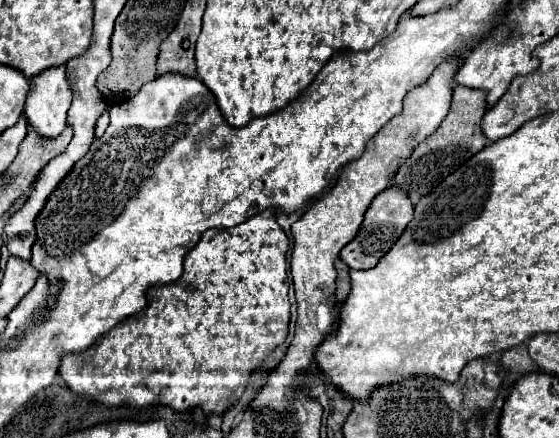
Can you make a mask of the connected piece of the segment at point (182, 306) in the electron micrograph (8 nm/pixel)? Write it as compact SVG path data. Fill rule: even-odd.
M263 210L261 214L255 214L253 218L245 220L243 224L239 226L233 226L233 228L223 228L223 230L207 230L201 240L197 242L197 246L187 252L185 260L183 260L183 274L179 280L171 282L171 284L165 284L157 290L157 296L155 300L139 314L119 322L113 330L109 330L107 334L99 336L95 340L95 344L91 348L87 348L85 352L75 352L75 354L67 354L63 360L61 360L61 368L59 368L59 376L69 384L69 388L73 392L79 392L79 394L85 394L101 404L107 404L107 406L137 406L137 408L143 408L143 406L151 406L151 404L167 404L175 410L191 410L195 406L201 406L205 410L205 414L223 414L229 404L233 406L247 382L249 382L249 376L253 374L253 370L279 346L283 344L283 340L287 338L287 326L289 326L289 298L287 298L287 292L289 292L289 282L287 282L287 260L285 260L285 254L287 254L287 248L289 248L289 240L285 236L285 232L281 230L281 226L277 224L277 218L275 218L275 210Z

